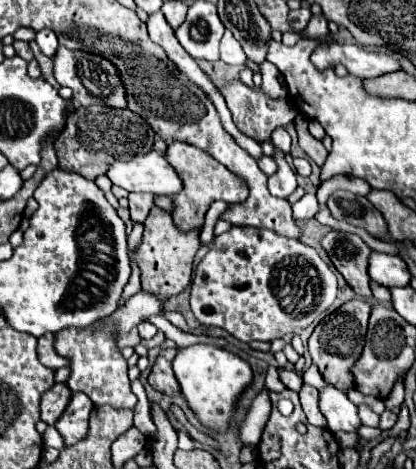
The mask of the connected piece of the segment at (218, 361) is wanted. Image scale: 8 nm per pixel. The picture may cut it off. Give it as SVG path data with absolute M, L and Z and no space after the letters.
M206 343L178 349L172 365L174 365L176 379L182 387L182 395L188 401L188 405L192 407L192 411L198 415L198 419L214 431L226 429L226 425L234 413L238 395L252 381L250 365L230 351L224 351L216 345L206 345Z

